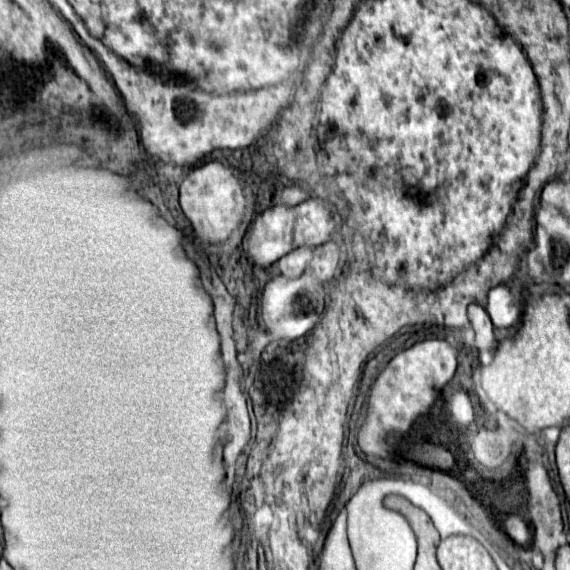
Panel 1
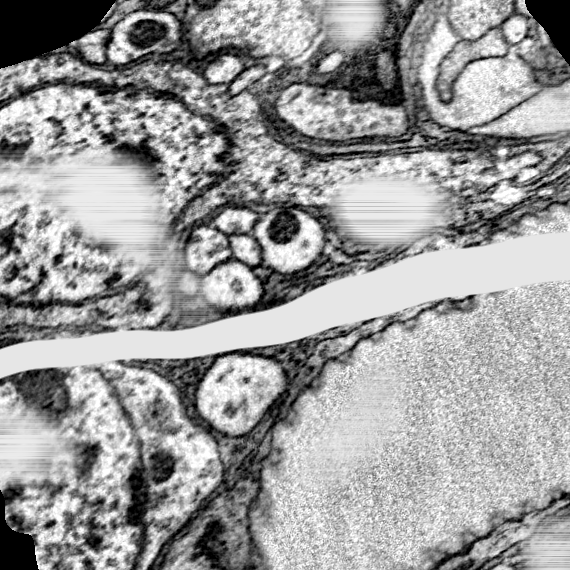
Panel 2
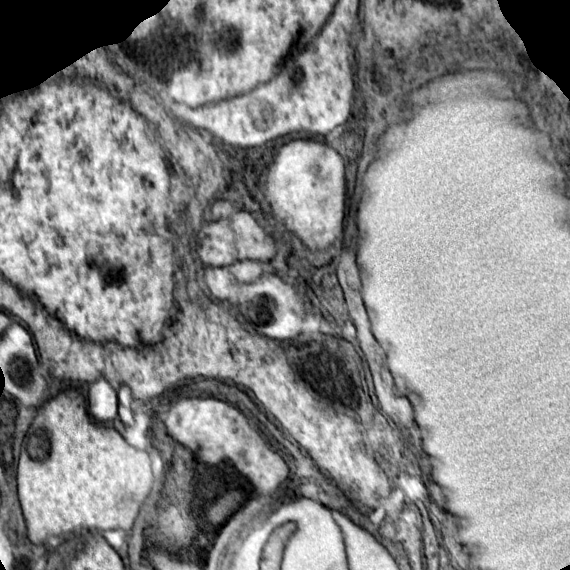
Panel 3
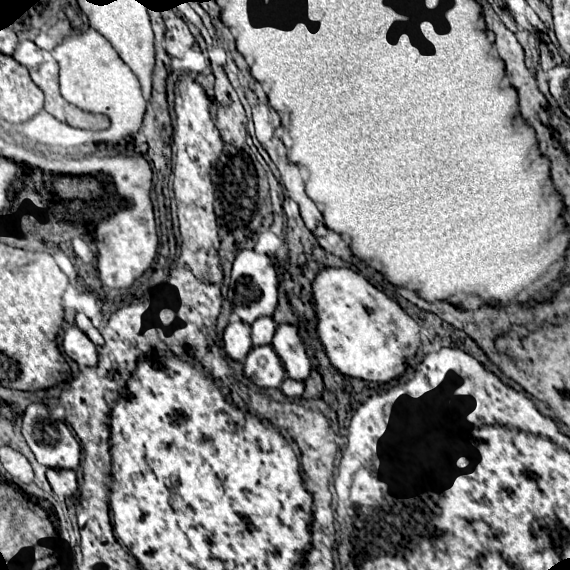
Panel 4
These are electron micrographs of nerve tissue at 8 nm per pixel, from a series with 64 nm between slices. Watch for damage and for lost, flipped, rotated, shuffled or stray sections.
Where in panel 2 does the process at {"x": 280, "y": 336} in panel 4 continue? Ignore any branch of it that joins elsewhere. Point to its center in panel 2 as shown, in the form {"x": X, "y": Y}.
{"x": 234, "y": 286}

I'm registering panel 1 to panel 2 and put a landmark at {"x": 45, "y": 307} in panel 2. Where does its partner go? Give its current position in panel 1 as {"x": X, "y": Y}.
{"x": 335, "y": 52}

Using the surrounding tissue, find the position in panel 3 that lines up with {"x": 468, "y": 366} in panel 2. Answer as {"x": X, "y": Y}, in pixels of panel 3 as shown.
{"x": 467, "y": 355}

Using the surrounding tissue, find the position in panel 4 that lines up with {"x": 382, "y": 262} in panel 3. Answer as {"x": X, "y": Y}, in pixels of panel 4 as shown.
{"x": 365, "y": 227}

